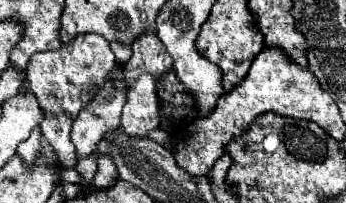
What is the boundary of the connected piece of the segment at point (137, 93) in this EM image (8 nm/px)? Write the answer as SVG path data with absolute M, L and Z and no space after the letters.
M141 75L129 89L127 93L127 103L123 107L121 113L121 129L127 135L135 135L135 137L147 137L149 131L159 127L159 97L155 95L155 79L153 75Z

